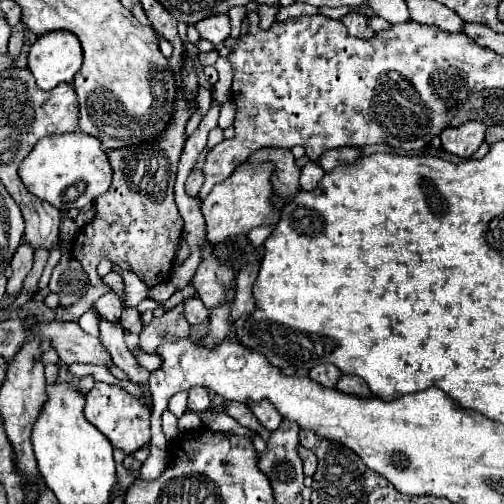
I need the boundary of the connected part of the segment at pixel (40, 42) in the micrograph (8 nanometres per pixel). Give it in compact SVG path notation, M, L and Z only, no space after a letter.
M50 31L36 39L28 53L28 67L36 77L36 85L44 91L54 89L60 83L70 83L82 67L82 45L72 31Z

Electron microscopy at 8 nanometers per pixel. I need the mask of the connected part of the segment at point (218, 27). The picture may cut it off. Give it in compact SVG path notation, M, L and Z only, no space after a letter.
M218 13L218 15L206 17L204 21L198 21L196 29L198 29L202 39L208 39L210 43L218 45L218 43L222 43L222 41L226 41L230 37L232 25L230 25L228 13Z

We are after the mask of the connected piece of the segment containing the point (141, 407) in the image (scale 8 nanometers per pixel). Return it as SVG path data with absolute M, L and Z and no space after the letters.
M96 383L86 395L84 417L100 433L104 433L114 447L120 447L126 453L134 453L142 445L150 443L150 409L138 397L124 391L120 385Z

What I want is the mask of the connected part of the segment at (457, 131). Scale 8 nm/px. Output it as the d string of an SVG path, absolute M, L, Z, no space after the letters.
M468 121L458 127L448 127L440 133L442 149L458 157L472 157L482 145L484 133L486 133L486 125L478 121Z

